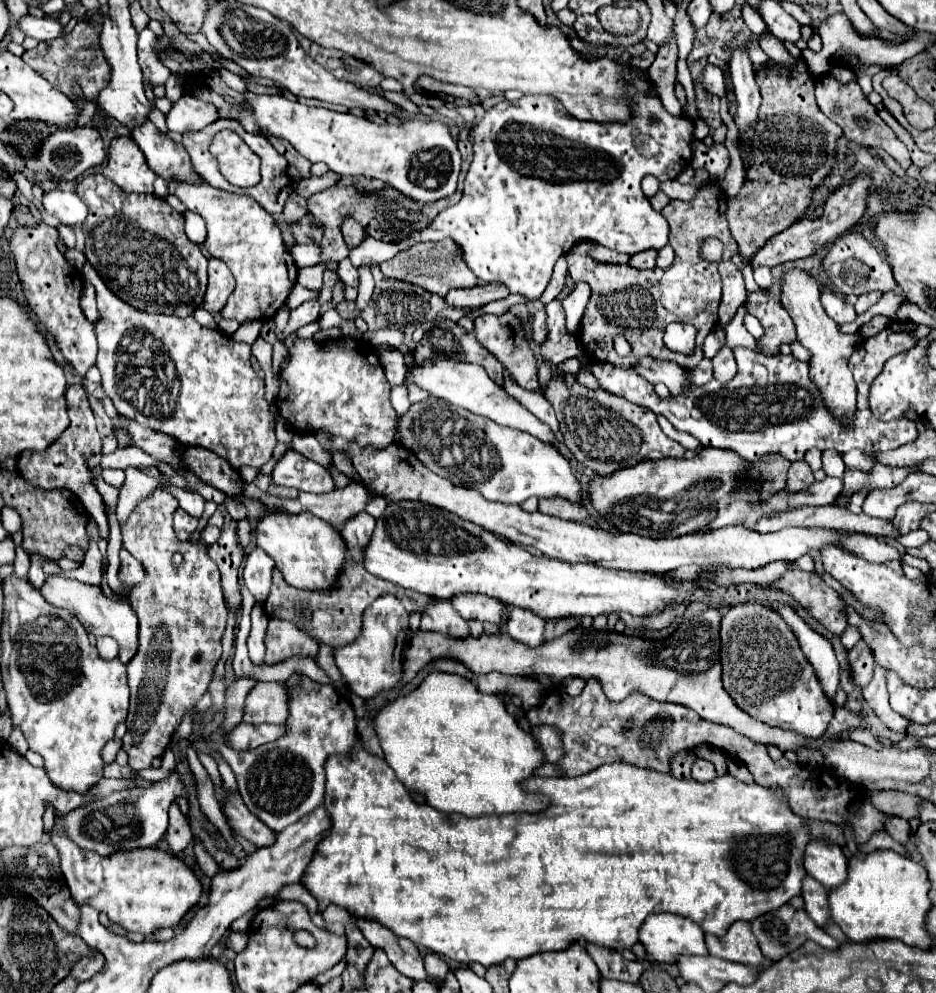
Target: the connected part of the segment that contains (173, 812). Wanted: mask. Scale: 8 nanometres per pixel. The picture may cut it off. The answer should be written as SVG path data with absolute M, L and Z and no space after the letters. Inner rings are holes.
M173 803L173 807L169 809L169 833L165 835L165 839L169 843L169 851L175 855L187 849L187 845L193 841L193 837L177 837L177 803Z

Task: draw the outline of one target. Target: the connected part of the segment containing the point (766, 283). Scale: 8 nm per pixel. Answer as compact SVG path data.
M757 267L757 269L753 269L753 277L755 277L755 283L757 283L757 285L761 285L761 287L765 287L765 289L771 289L771 285L773 285L771 269L767 269L767 267Z

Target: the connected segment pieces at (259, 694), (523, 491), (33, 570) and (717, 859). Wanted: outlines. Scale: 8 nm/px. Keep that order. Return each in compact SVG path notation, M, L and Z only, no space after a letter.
M269 681L259 683L249 693L245 701L245 723L261 725L261 723L275 723L283 725L289 717L289 691L291 687L287 681Z
M485 419L483 425L485 443L499 455L499 469L487 483L479 485L485 499L519 505L529 497L563 497L571 503L583 505L581 481L575 477L569 461L555 447L545 447L545 443L533 439L529 433L501 427L489 419Z
M39 555L30 556L29 573L27 573L27 581L33 583L33 587L40 589L45 581L45 574L43 572L43 563L45 563L45 557Z
M357 741L353 747L353 757L333 757L327 767L327 787L325 787L325 807L331 815L331 831L325 835L321 845L315 851L313 863L309 863L303 885L319 901L319 911L327 905L339 905L357 917L379 921L391 929L397 937L411 939L415 945L427 947L435 955L449 957L457 963L481 963L485 967L503 963L509 959L525 959L543 951L563 951L573 943L593 943L597 947L607 947L613 951L631 949L639 941L641 923L653 913L675 913L695 921L705 933L723 937L735 921L751 923L759 915L787 905L793 897L801 895L801 881L807 871L803 867L805 847L813 841L813 835L805 823L799 819L785 795L779 789L767 789L757 783L743 783L733 775L715 777L709 783L699 783L691 777L677 779L671 773L659 773L653 769L641 769L637 765L611 763L599 767L597 771L585 773L581 777L531 777L525 781L525 791L541 793L551 797L551 807L541 815L481 815L477 819L465 819L463 815L441 815L427 803L415 803L411 793L401 785L391 767L369 755Z

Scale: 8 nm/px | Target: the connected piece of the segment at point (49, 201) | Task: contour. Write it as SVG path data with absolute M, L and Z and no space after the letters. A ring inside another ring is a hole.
M53 189L53 191L45 193L43 205L45 205L47 213L51 213L53 217L57 217L65 225L83 223L85 217L87 217L87 205L73 191Z

